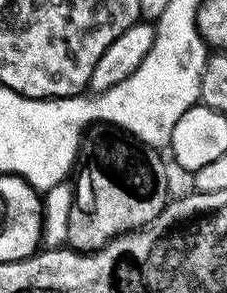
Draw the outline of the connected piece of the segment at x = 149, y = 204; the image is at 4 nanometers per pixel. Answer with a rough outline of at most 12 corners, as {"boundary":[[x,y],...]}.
{"boundary":[[112,126],[81,142],[68,247],[94,252],[171,199],[162,153]]}

